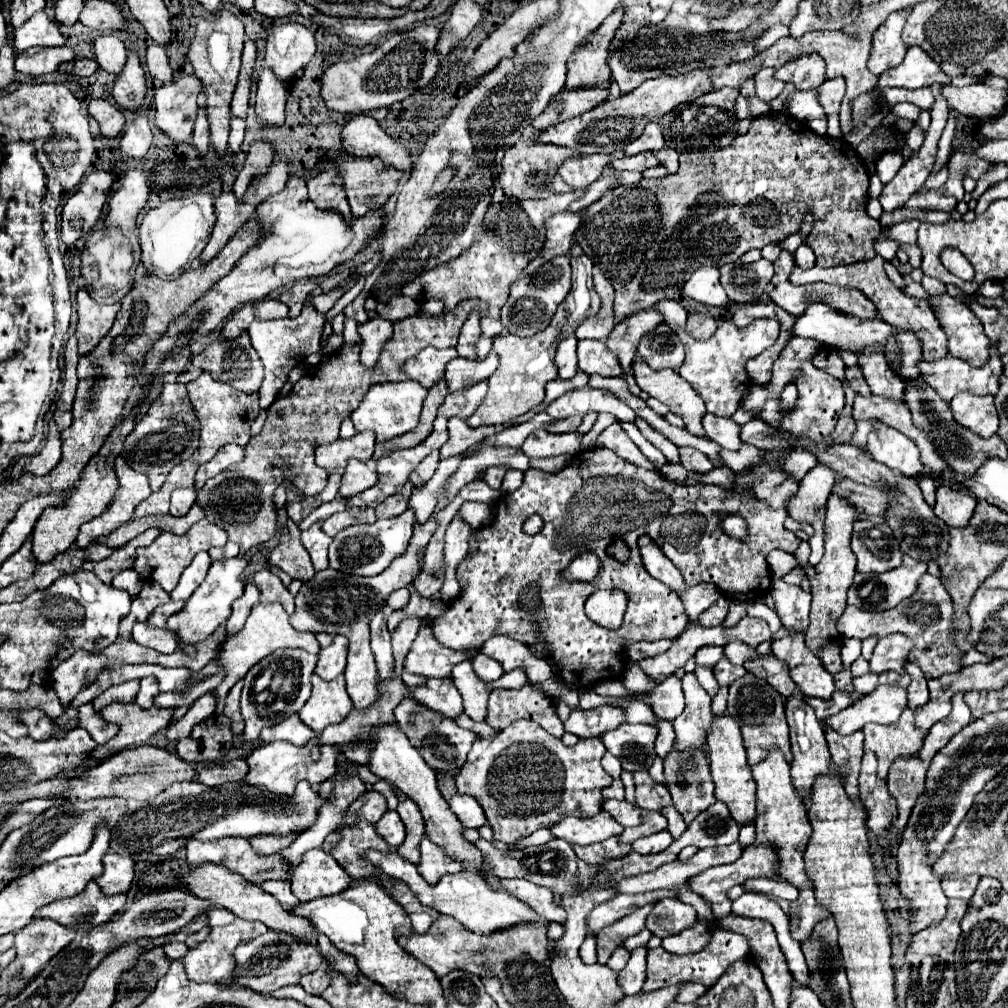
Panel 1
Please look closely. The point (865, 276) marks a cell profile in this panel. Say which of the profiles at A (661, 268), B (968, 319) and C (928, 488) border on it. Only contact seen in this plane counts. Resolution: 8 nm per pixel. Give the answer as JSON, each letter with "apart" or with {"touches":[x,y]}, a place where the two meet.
{"A":{"touches":[844,264]},"B":{"touches":[939,324]},"C":"apart"}

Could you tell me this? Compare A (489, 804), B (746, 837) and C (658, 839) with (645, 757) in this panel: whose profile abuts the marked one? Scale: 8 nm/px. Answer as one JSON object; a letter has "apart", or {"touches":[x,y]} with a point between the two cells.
{"A":{"touches":[603,743]},"B":"apart","C":"apart"}

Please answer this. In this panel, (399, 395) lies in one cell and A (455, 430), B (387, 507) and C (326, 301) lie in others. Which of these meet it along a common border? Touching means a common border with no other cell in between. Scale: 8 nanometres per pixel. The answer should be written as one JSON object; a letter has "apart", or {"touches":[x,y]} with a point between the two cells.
{"A":"apart","B":"apart","C":"apart"}

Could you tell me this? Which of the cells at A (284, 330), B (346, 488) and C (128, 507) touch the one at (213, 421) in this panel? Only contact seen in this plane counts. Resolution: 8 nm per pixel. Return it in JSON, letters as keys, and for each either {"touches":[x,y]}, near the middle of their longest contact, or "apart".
{"A":{"touches":[258,400]},"B":"apart","C":{"touches":[139,503]}}

